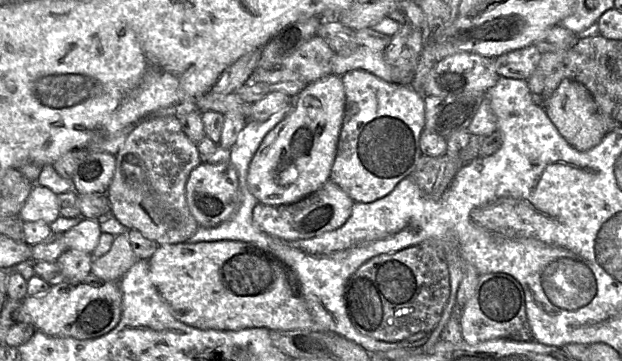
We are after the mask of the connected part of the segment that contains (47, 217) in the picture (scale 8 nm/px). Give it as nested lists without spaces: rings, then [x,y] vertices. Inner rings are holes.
[[[35,184],[18,216],[22,221],[51,224],[59,217],[57,195],[49,188]]]

